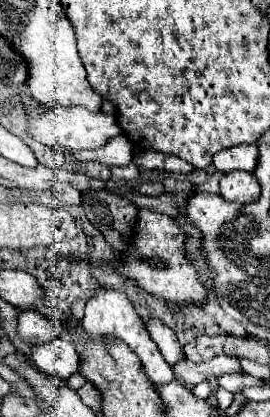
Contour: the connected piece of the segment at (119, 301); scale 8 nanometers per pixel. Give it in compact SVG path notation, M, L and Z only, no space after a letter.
M99 289L93 297L87 299L85 303L85 317L81 321L83 329L91 335L91 337L101 337L101 335L111 335L111 337L121 337L129 349L133 349L133 353L137 353L143 361L143 369L147 373L147 377L151 381L155 381L157 385L169 383L173 379L173 371L167 365L167 361L163 361L155 341L149 337L145 323L141 319L141 315L135 311L133 303L127 299L125 293L115 291L115 289Z

